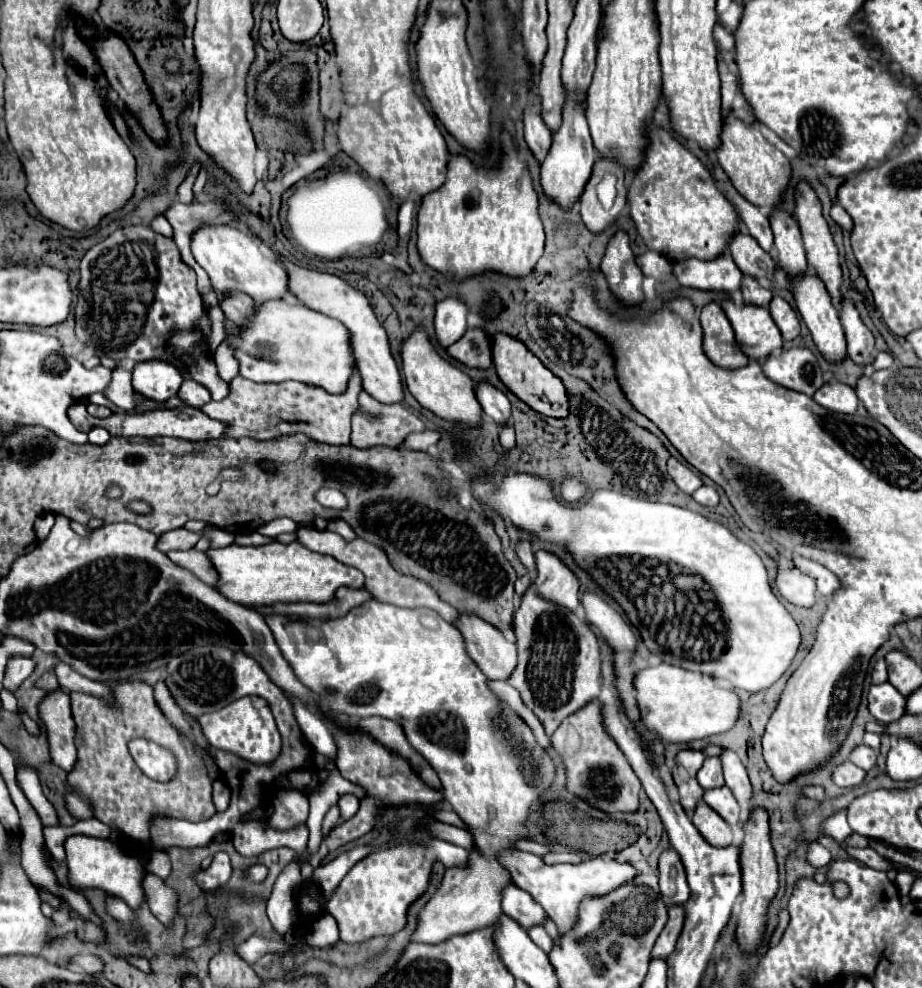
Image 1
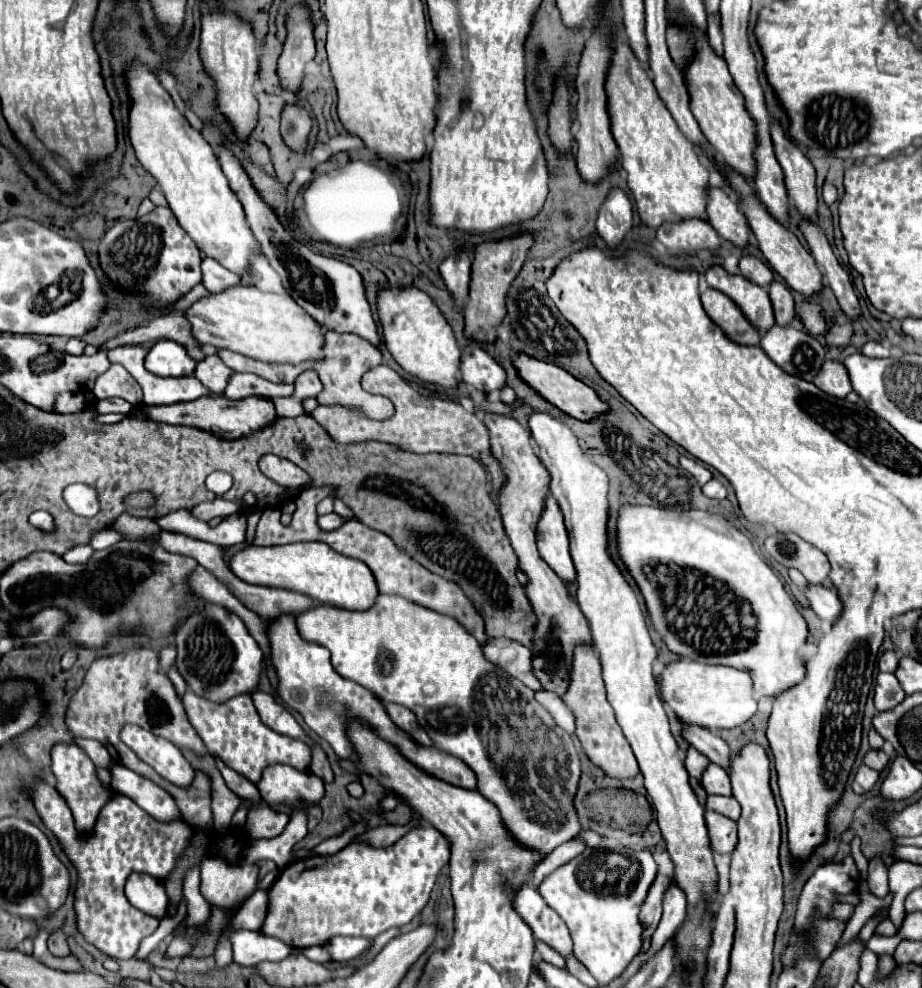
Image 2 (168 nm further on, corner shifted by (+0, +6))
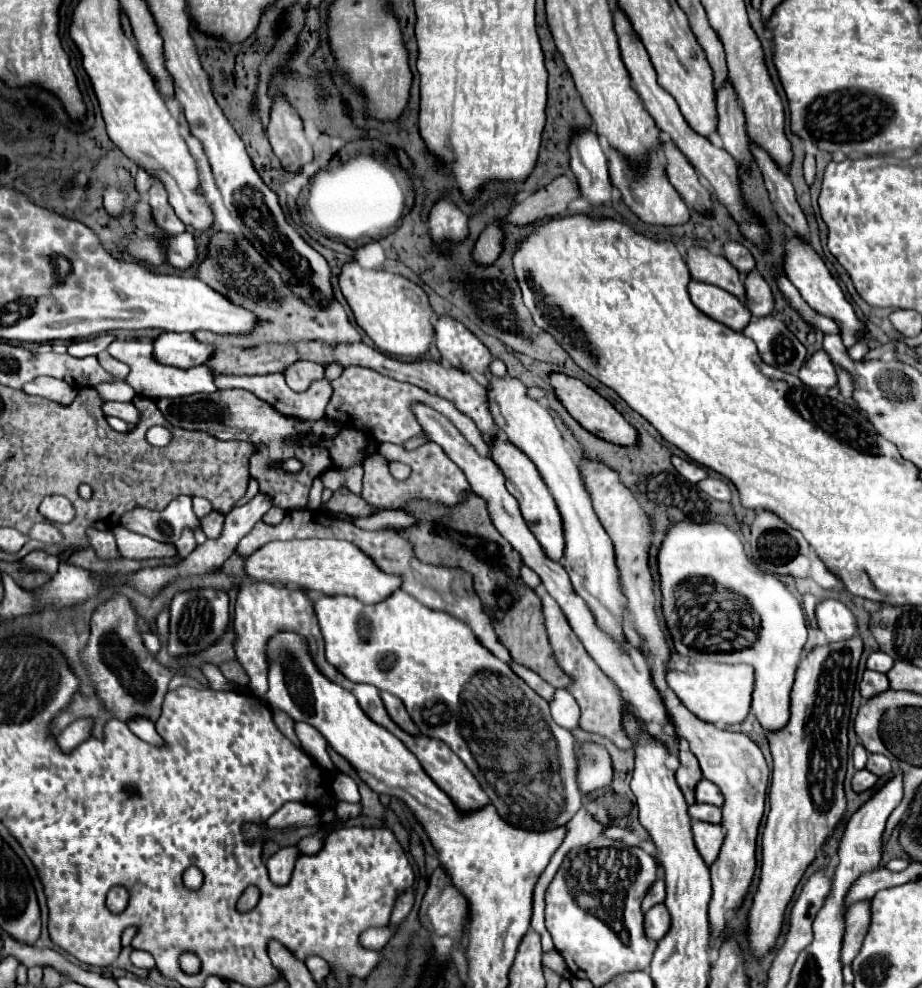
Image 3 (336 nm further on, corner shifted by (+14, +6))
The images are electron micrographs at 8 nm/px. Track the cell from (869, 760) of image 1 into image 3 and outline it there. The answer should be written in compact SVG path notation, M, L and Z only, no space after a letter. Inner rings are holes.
M869 754L867 770L877 774L877 776L885 776L885 774L889 774L893 770L893 762L891 762L891 758L887 758L883 754Z

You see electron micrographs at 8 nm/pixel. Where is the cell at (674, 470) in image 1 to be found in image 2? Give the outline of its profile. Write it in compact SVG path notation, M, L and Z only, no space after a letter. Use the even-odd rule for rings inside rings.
M681 456L679 462L681 462L681 466L695 478L695 482L697 482L699 486L703 486L705 482L711 480L711 472L709 472L703 464L699 464L699 462L695 462L695 460L687 458L687 456Z

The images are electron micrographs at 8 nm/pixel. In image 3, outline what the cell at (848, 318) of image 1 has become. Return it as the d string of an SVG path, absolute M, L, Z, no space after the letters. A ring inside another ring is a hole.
M749 142L749 148L751 148L755 164L759 166L759 170L763 174L771 204L773 204L779 220L797 236L807 238L807 220L795 200L795 192L793 192L787 172L769 156L769 152L759 148L755 142Z

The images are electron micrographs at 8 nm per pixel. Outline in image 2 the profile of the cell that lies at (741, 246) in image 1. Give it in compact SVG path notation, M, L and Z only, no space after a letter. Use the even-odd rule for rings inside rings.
M709 188L707 208L709 208L709 224L717 230L717 234L723 240L745 250L749 246L751 228L741 208L735 206L735 202L731 202L731 198L727 198L727 194L723 194L723 190L719 188Z

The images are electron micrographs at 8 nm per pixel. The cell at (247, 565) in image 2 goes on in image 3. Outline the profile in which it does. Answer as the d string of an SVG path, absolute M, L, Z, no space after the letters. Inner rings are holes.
M287 540L265 544L245 560L245 572L253 580L293 584L327 596L355 596L365 604L377 604L401 588L401 576L383 572L361 548L347 540Z

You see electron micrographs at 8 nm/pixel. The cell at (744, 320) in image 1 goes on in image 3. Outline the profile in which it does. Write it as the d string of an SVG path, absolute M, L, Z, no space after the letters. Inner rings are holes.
M693 246L687 250L685 262L691 270L691 278L725 288L727 292L745 302L745 288L741 276L737 268L733 268L723 256L715 256L701 246Z

